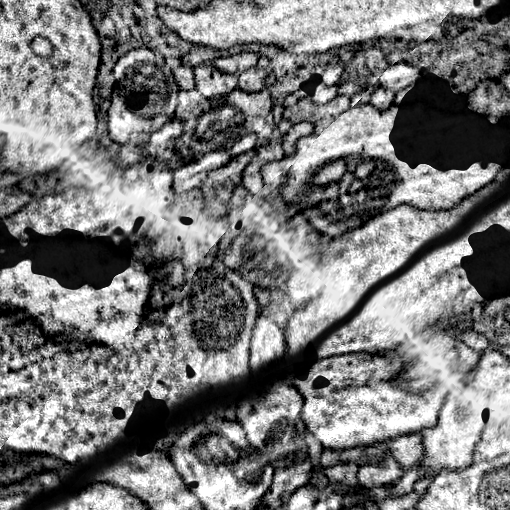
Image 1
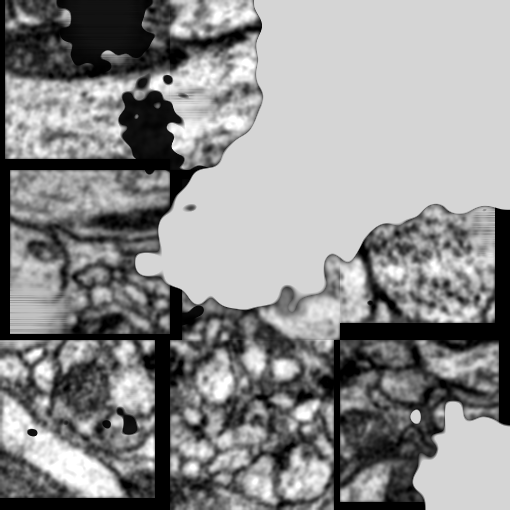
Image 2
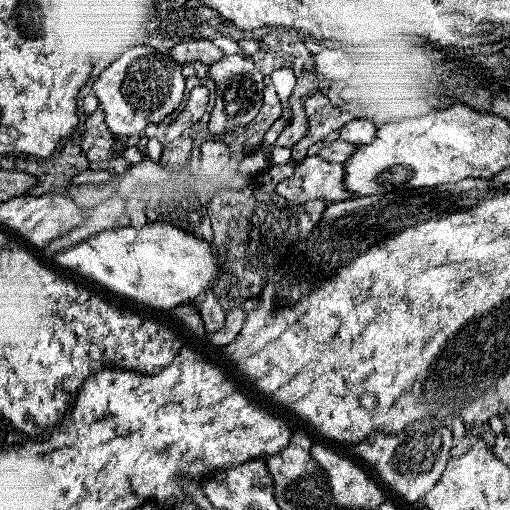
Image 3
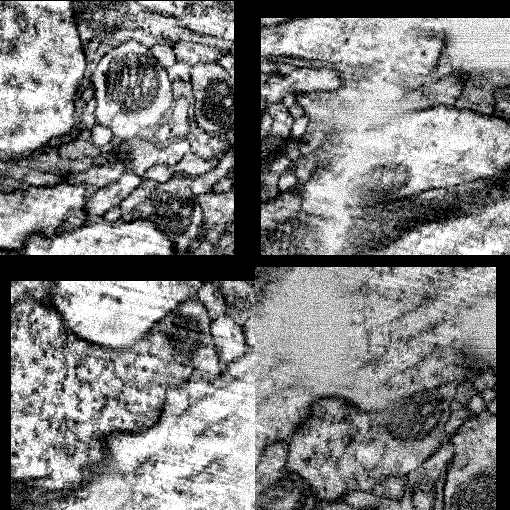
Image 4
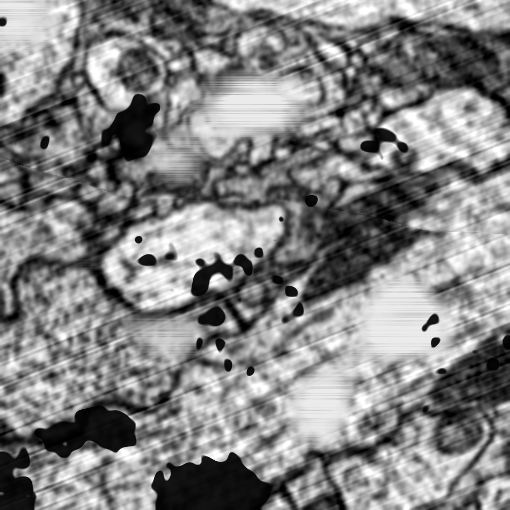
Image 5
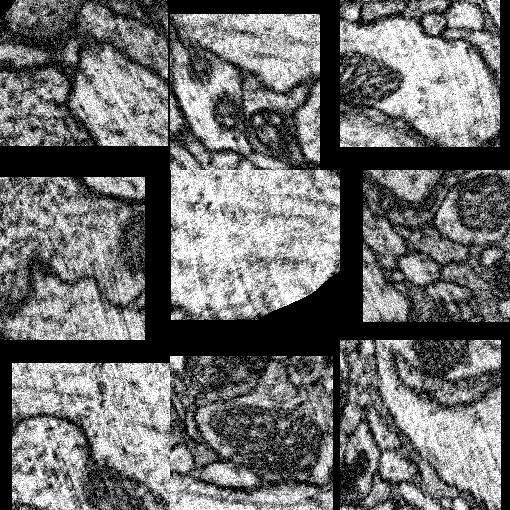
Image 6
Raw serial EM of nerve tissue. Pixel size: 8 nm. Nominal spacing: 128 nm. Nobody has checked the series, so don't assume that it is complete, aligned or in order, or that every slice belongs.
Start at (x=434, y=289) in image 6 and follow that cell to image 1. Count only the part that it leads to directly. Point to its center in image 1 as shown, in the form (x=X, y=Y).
(x=193, y=176)

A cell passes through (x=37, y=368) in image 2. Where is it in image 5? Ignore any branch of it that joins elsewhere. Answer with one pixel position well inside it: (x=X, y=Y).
(x=335, y=54)

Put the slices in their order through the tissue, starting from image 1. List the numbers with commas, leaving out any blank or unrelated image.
1, 6, 4, 3, 5, 2

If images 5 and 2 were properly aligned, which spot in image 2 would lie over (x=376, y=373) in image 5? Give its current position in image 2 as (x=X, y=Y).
(x=209, y=101)

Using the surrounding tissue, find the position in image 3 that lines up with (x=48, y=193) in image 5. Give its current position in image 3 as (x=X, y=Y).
(x=17, y=200)

